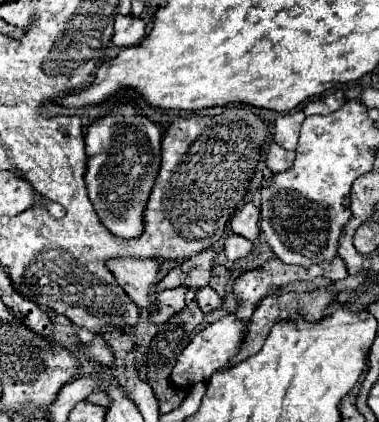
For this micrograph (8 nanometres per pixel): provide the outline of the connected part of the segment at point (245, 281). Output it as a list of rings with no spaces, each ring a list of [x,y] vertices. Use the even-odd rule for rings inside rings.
[[[272,256],[270,260],[266,260],[262,264],[262,268],[256,268],[256,270],[250,270],[250,272],[244,272],[240,274],[236,280],[234,280],[234,298],[238,302],[234,314],[238,316],[238,320],[250,320],[250,316],[254,314],[258,302],[272,294],[274,290],[278,290],[280,286],[286,286],[294,280],[312,280],[312,278],[318,278],[318,276],[328,276],[330,280],[344,280],[348,276],[346,272],[346,266],[342,264],[342,260],[334,258],[334,260],[328,260],[326,264],[318,264],[318,266],[310,266],[310,268],[302,268],[302,266],[290,266],[290,264],[282,264],[282,260],[278,260],[276,256]]]

